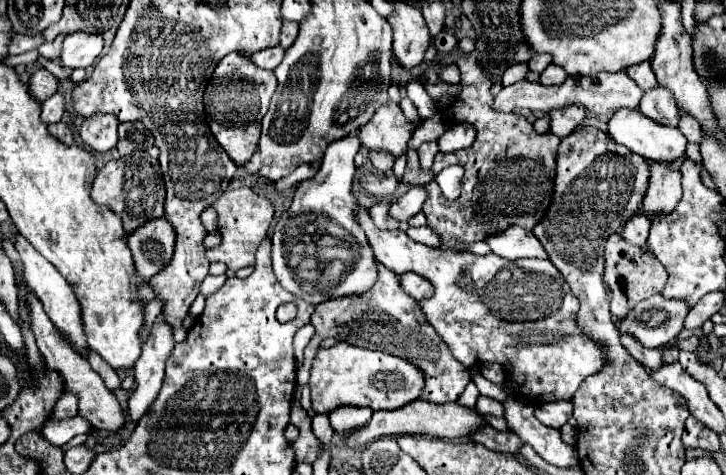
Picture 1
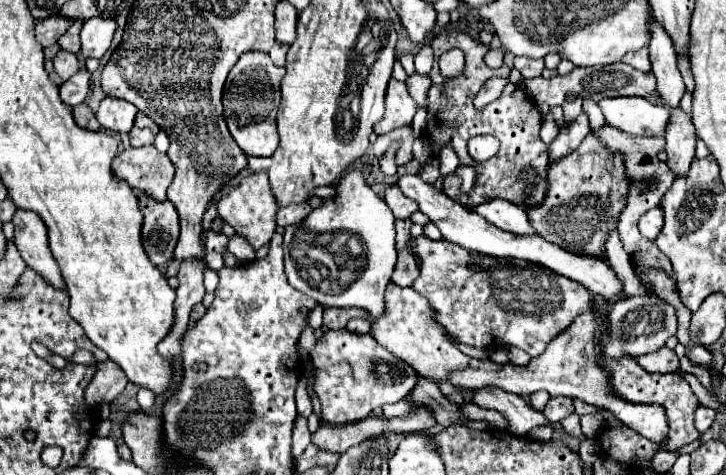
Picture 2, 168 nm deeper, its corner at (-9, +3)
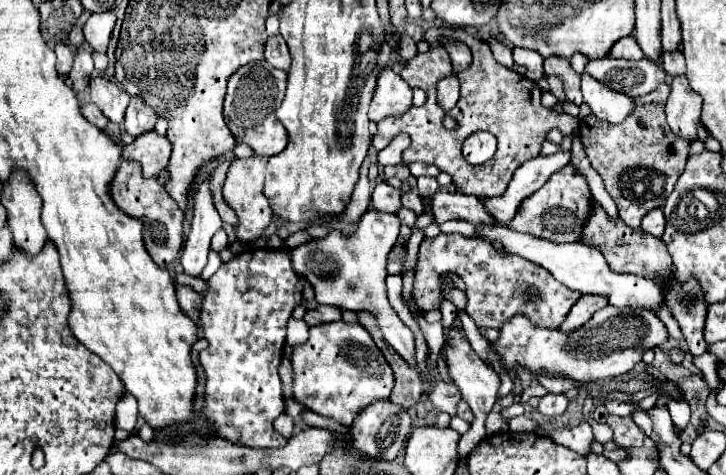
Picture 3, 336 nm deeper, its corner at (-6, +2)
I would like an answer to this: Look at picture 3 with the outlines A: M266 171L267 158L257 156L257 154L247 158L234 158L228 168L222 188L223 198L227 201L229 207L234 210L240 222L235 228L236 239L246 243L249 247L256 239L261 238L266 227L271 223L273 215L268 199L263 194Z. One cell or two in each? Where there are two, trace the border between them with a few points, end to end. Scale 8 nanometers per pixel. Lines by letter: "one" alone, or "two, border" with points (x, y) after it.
A: one

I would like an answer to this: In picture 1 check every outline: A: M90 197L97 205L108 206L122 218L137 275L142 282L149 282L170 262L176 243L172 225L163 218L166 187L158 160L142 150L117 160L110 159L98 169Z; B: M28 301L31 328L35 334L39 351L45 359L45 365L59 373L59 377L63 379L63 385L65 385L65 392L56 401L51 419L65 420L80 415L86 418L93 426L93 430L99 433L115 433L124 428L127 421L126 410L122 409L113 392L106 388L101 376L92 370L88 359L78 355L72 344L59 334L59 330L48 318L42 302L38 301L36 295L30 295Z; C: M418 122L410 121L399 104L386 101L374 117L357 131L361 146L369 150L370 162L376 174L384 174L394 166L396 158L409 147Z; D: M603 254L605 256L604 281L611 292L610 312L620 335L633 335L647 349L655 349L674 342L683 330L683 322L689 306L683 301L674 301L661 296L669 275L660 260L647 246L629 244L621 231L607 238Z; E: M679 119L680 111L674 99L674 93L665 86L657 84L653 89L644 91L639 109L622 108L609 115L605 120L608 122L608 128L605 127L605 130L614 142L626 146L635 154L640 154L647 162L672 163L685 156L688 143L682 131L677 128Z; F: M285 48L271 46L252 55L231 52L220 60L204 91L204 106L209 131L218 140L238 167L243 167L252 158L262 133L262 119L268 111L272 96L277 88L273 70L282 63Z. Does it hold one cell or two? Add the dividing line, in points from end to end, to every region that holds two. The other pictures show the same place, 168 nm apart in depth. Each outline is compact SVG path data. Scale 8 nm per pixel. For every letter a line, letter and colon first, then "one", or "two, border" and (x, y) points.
A: two, border (162, 217), (155, 217), (152, 220), (146, 221), (127, 235)
B: two, border (65, 391), (73, 392), (77, 396), (78, 414)
C: two, border (369, 150), (382, 149), (389, 152), (395, 158)
D: two, border (660, 294), (656, 293), (642, 299), (624, 317), (614, 320)
E: two, border (638, 109), (652, 120), (676, 127)
F: two, border (248, 56), (259, 67), (272, 71)

